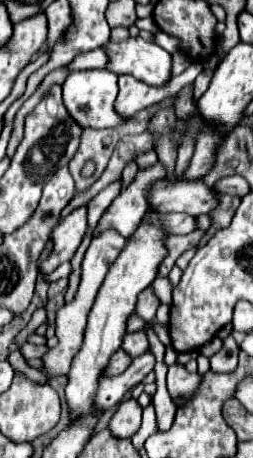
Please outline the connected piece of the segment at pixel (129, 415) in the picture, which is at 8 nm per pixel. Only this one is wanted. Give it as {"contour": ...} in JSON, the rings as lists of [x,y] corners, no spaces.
{"contour":[[[129,398],[129,400],[123,400],[115,412],[115,416],[111,418],[111,432],[119,438],[131,438],[139,426],[141,426],[141,412],[143,408],[139,406],[137,400]]]}

